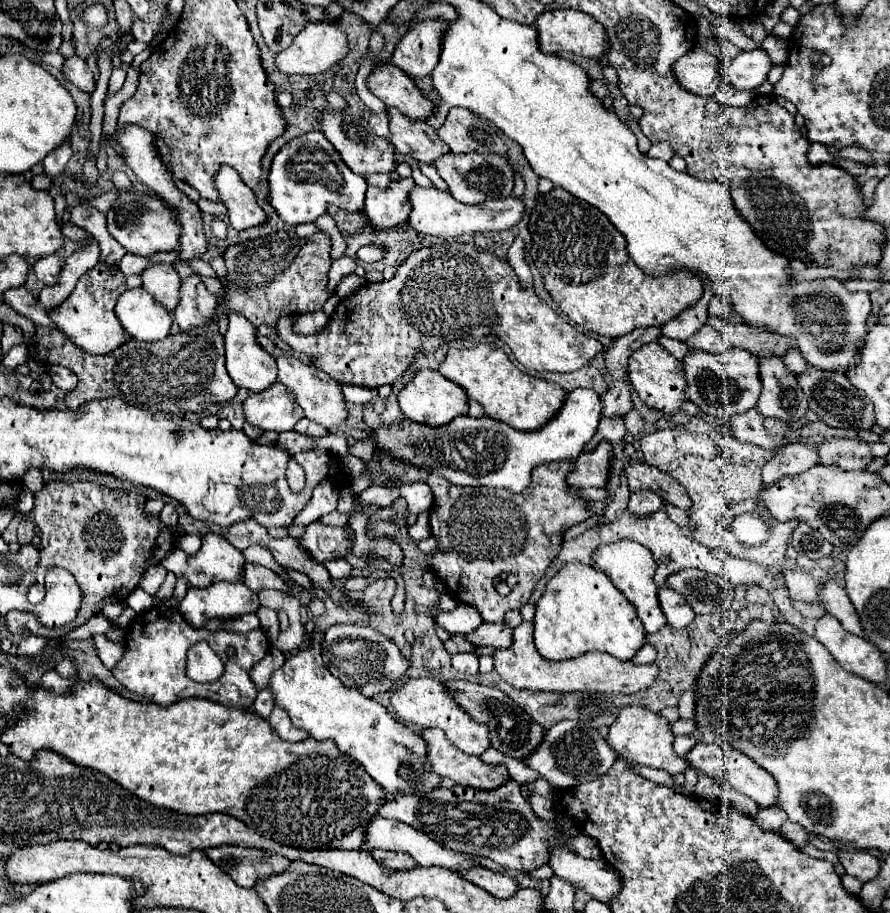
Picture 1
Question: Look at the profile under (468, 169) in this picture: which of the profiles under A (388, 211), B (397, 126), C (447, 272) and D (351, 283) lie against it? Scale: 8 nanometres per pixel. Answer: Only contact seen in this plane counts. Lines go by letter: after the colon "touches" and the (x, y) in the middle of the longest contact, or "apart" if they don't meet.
A: apart
B: touches (441, 156)
C: apart
D: apart

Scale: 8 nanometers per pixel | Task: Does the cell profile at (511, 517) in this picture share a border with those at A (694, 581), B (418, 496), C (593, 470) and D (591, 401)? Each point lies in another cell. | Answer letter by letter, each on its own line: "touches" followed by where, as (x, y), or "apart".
A: apart
B: touches (432, 494)
C: touches (570, 473)
D: touches (499, 487)

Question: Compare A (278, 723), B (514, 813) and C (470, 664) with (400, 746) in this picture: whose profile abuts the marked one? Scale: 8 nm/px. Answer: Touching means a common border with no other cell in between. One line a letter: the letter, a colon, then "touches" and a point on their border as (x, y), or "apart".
A: touches (291, 720)
B: touches (414, 794)
C: apart

